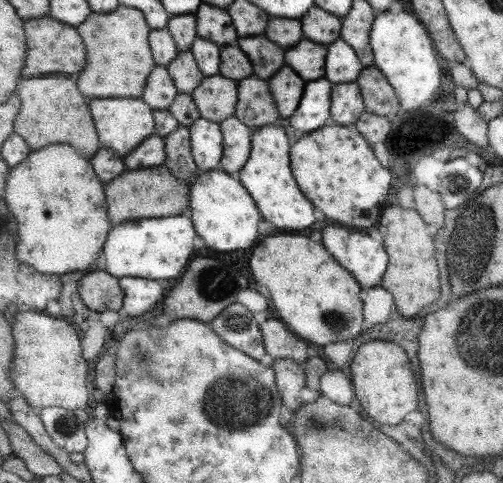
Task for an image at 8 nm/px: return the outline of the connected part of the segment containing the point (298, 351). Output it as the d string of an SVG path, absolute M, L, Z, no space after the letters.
M277 319L263 320L258 324L264 353L273 359L291 358L294 362L303 365L307 357L305 353L307 345L303 343L303 340L299 341L295 335L287 333L283 324L284 322L279 323Z

